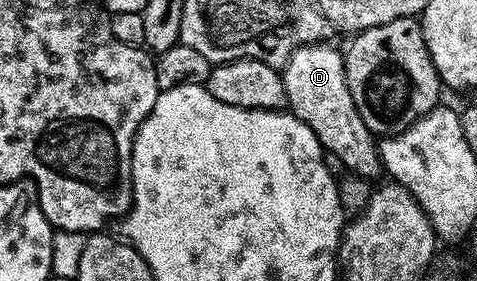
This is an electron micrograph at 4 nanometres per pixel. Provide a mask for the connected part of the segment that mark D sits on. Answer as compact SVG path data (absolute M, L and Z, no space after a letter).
M312 44L297 48L286 66L282 67L287 106L290 113L313 128L324 151L333 152L350 173L375 180L378 174L384 173L376 135L371 133L365 120L361 120L357 104L353 104L343 63L344 55L327 45L331 44Z

